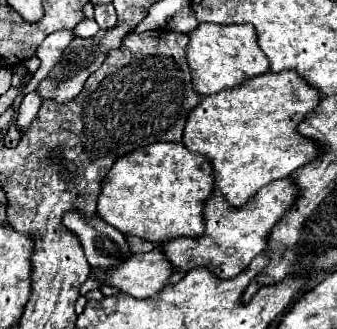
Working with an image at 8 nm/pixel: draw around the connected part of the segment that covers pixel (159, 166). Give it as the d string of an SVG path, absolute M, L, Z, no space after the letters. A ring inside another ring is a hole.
M155 142L121 156L101 182L97 216L121 232L131 232L153 244L179 236L201 236L205 198L213 192L211 162L189 152L181 142Z

